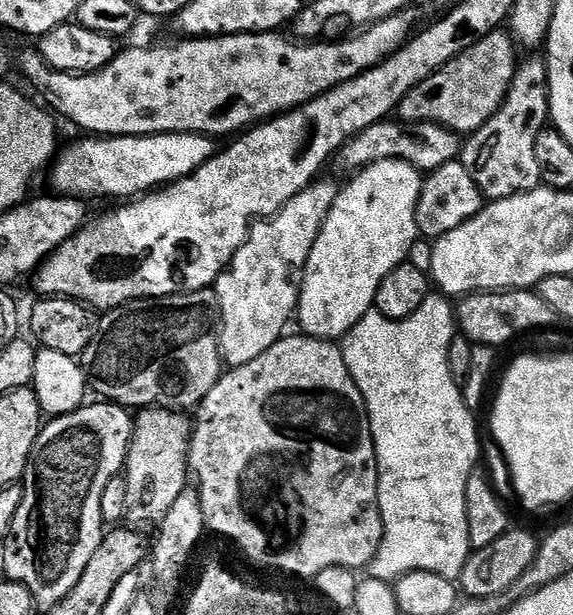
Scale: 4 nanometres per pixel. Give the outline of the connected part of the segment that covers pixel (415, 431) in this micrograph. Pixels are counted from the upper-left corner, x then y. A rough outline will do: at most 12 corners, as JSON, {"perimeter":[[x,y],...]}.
{"perimeter":[[452,300],[341,346],[379,466],[369,568],[458,580],[479,431]]}

